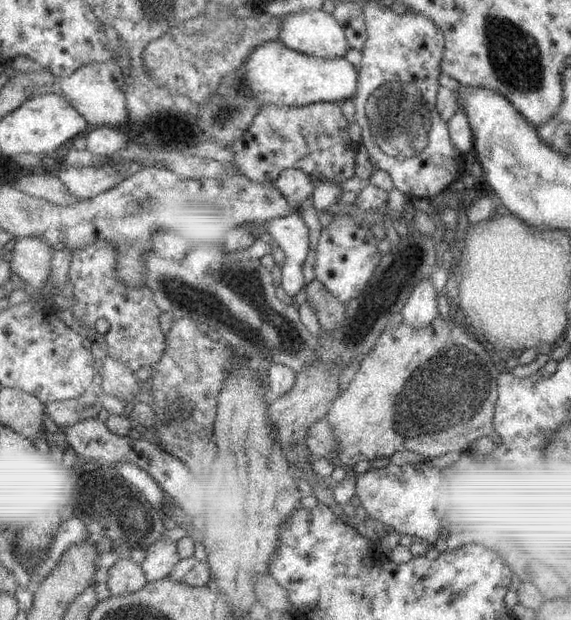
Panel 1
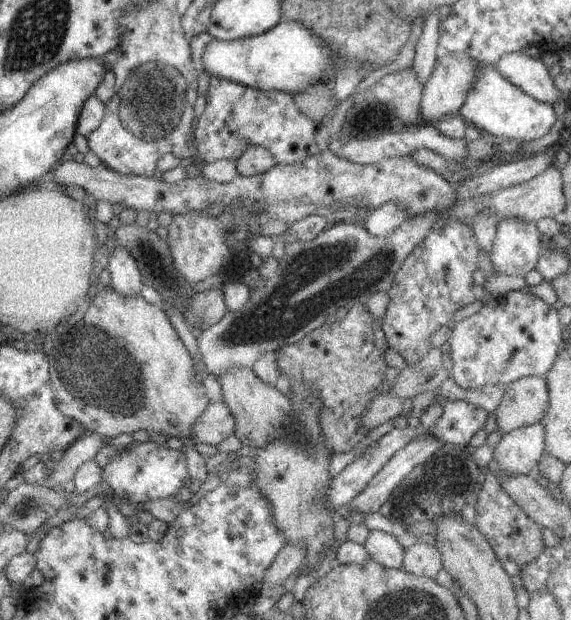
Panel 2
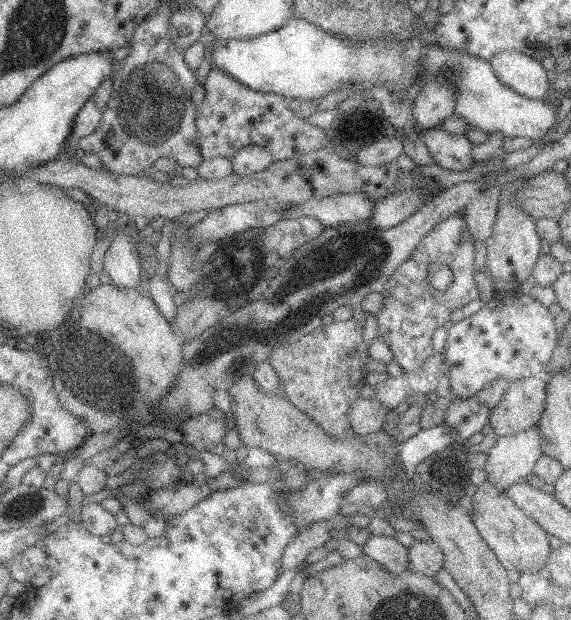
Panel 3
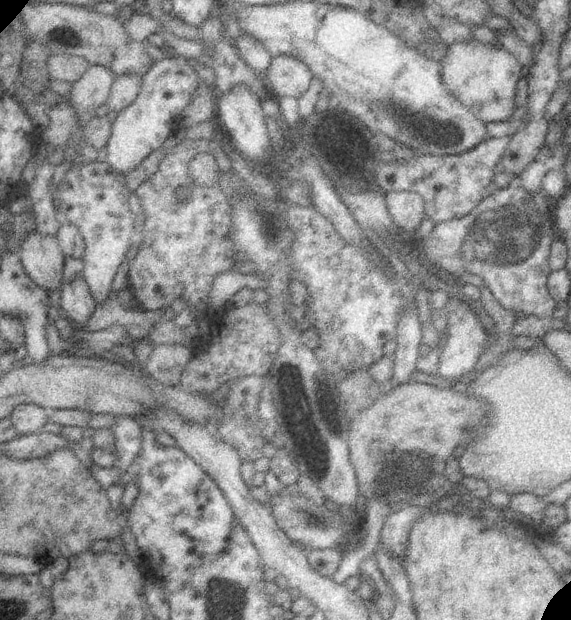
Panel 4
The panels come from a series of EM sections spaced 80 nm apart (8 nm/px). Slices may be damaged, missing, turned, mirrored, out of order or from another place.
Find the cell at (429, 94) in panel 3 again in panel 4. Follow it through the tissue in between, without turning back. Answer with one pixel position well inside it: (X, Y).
(287, 77)

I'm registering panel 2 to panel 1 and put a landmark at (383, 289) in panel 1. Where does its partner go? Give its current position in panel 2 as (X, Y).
(166, 268)

